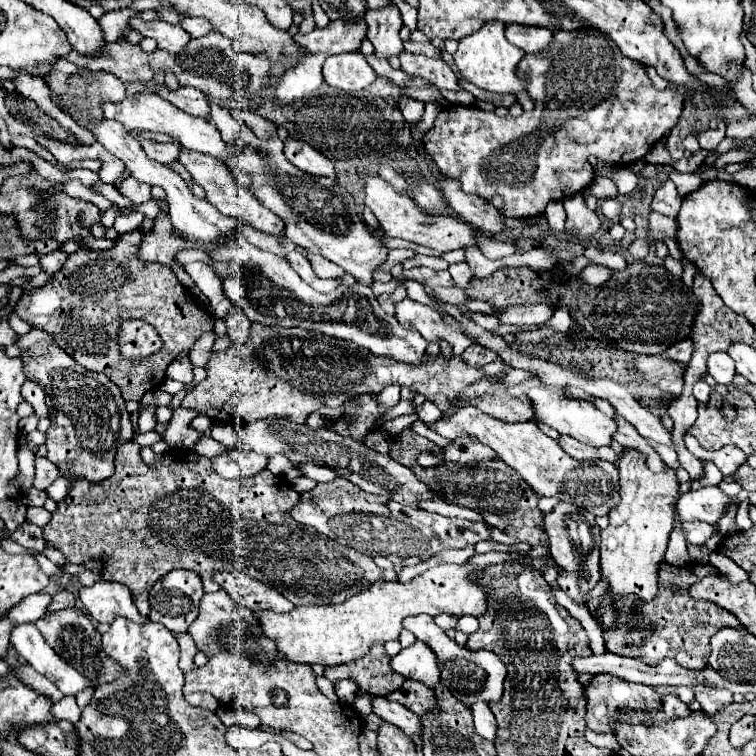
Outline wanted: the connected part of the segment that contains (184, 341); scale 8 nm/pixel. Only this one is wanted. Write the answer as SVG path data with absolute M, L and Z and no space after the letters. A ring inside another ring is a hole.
M130 232L130 234L122 234L120 240L114 244L114 248L104 250L104 252L76 250L74 254L70 254L70 258L64 262L62 270L54 278L50 278L40 288L32 288L24 292L14 306L14 312L22 320L32 324L34 328L48 332L54 338L56 346L60 346L66 354L70 354L80 366L84 366L86 370L106 374L122 390L124 400L136 400L136 402L144 396L144 392L160 388L158 384L164 382L164 376L166 376L164 372L178 352L190 352L194 342L204 332L210 332L214 328L214 320L210 312L198 308L198 304L192 302L190 298L184 300L184 294L190 294L190 292L178 282L176 274L168 266L158 264L158 262L148 264L148 262L138 260L140 240L142 240L142 234ZM132 318L140 318L152 324L162 340L160 352L144 358L142 362L126 358L118 350L120 324Z

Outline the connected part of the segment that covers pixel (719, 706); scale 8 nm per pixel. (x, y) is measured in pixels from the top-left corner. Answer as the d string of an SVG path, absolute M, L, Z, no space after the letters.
M698 684L694 688L696 700L702 704L702 710L708 714L718 714L724 710L728 704L732 704L732 692L730 690L716 690L716 688L706 688Z

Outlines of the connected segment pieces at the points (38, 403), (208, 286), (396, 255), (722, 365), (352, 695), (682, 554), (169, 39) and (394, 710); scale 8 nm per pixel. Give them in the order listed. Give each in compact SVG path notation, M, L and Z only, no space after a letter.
M26 380L26 382L24 382L24 386L22 386L22 398L24 398L28 404L32 404L32 408L34 408L34 412L36 412L38 416L44 416L44 418L50 416L48 406L46 406L46 402L44 402L46 396L44 396L42 388L40 388L36 382L32 382L32 380Z
M194 262L194 264L186 266L186 272L194 280L194 284L202 290L202 294L210 300L210 306L212 306L214 314L224 318L232 304L224 294L222 278L210 266L206 266L206 264L202 266L200 262Z
M390 250L388 252L388 258L386 258L386 262L382 262L380 264L380 268L378 270L384 270L384 272L388 272L394 264L402 264L404 260L408 260L408 258L414 258L416 254L412 252L412 250Z
M714 352L708 356L708 374L718 384L730 384L734 378L734 360L726 352Z
M342 680L342 682L334 684L334 686L336 686L336 696L338 696L338 700L342 704L354 704L354 700L360 694L360 688L358 688L358 684L354 680Z
M676 516L676 522L674 522L674 530L670 534L670 542L668 542L668 550L666 550L664 560L668 564L678 566L678 568L686 568L690 564L690 556L688 556L688 550L686 550L686 544L684 544L684 536L680 532L678 516Z
M138 16L128 20L130 28L138 30L142 36L154 38L158 42L158 50L168 50L170 54L180 52L180 48L184 48L190 40L190 34L180 28L180 26L170 26L168 22L162 20L154 20L154 22L144 22Z
M374 698L372 706L374 706L374 712L378 712L380 718L384 718L386 722L398 726L402 732L406 732L406 736L416 738L416 736L422 734L420 716L414 714L414 712L410 712L410 710L404 708L402 704L388 702L386 698Z

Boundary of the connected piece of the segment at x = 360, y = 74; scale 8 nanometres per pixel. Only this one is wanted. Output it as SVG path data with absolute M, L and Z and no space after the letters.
M360 52L326 58L322 76L328 86L342 88L348 92L362 90L376 80L376 72L372 70L372 66L366 62L366 58Z

